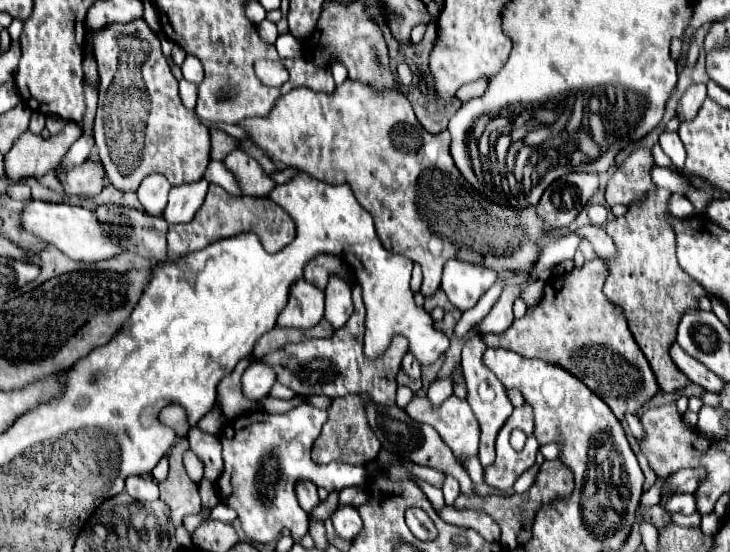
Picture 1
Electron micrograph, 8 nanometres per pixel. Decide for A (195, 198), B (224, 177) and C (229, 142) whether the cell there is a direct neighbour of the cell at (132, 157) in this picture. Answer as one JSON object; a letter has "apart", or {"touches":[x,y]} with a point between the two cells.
{"A":{"touches":[187,183]},"B":{"touches":[206,168]},"C":{"touches":[209,145]}}

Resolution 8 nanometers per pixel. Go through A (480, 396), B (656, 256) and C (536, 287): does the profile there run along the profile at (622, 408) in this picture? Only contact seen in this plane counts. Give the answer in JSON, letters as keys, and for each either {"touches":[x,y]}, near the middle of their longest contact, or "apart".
{"A":{"touches":[484,341]},"B":{"touches":[629,329]},"C":{"touches":[541,297]}}

